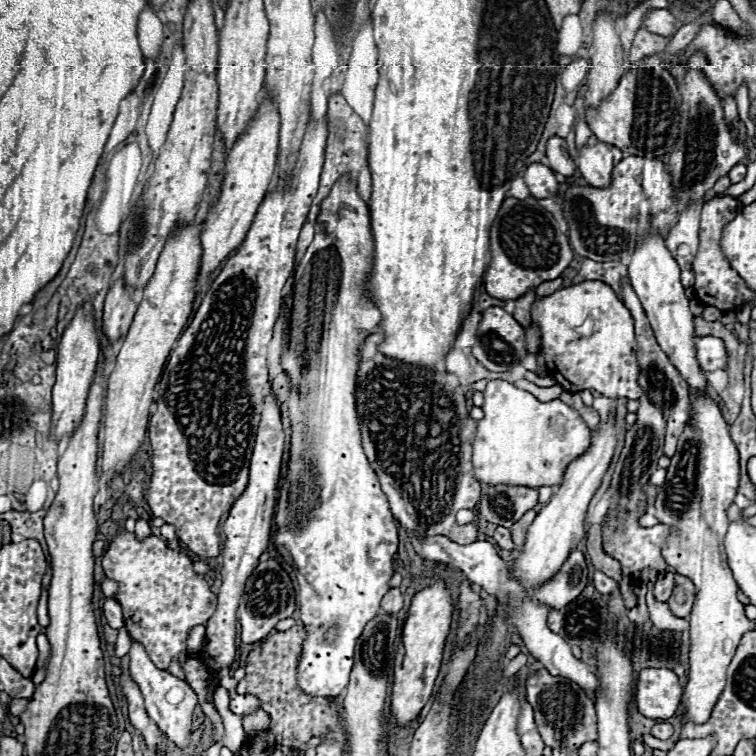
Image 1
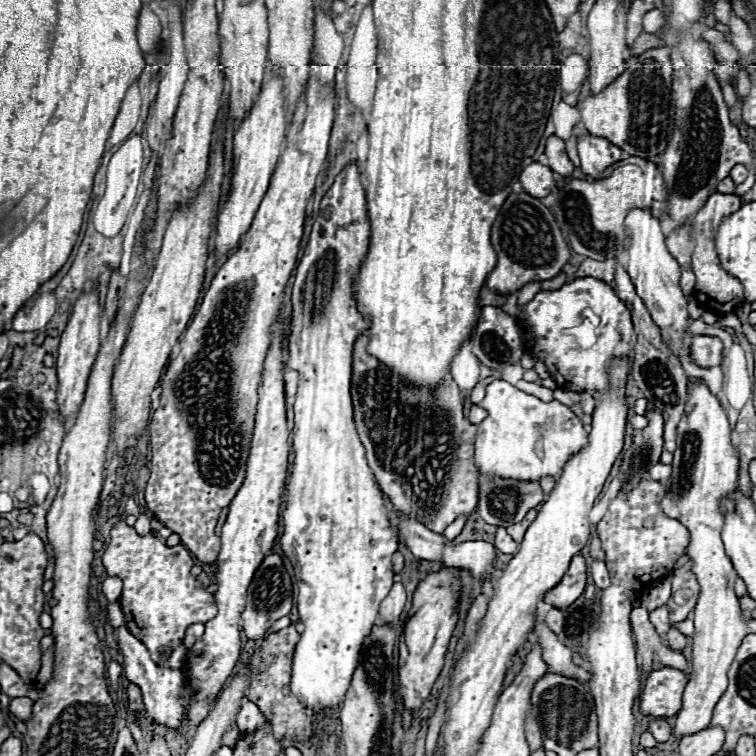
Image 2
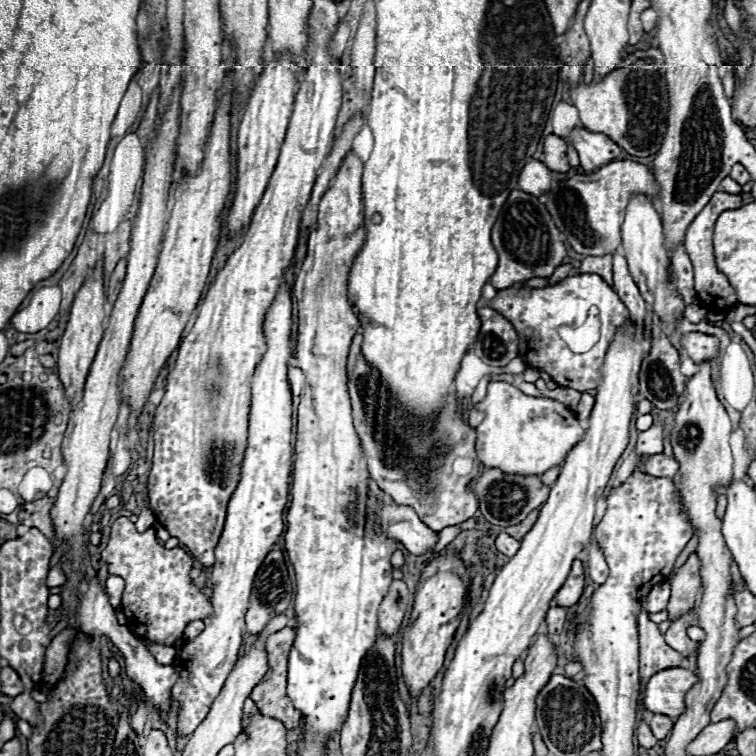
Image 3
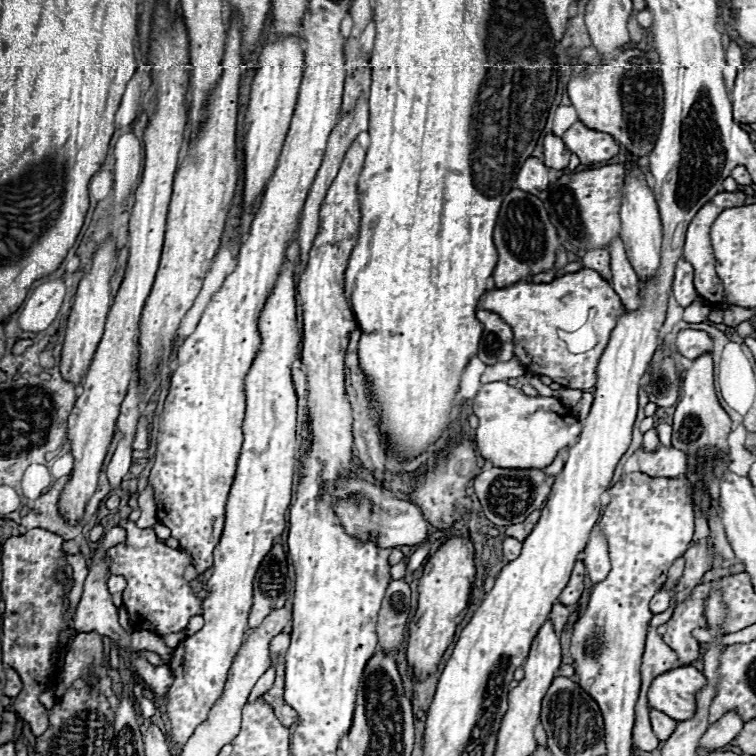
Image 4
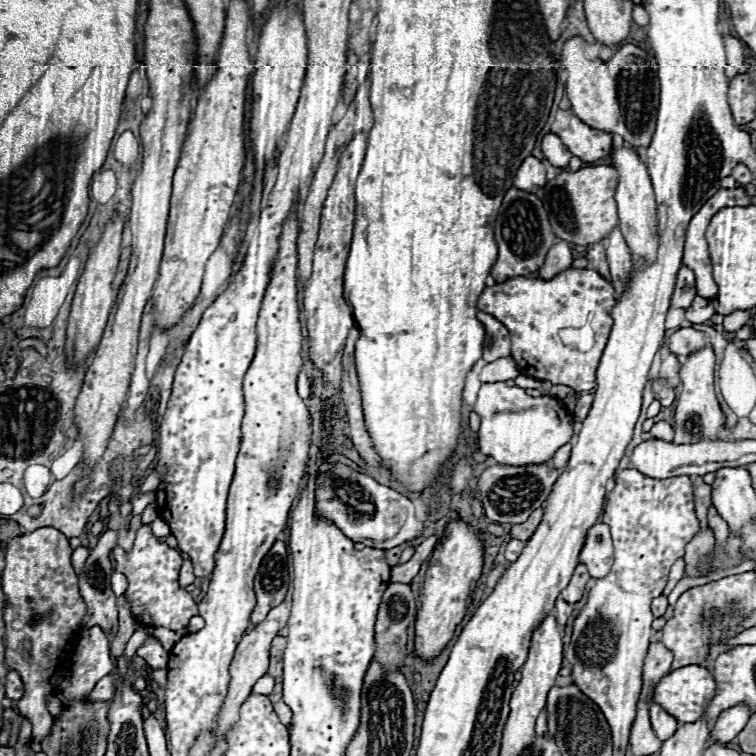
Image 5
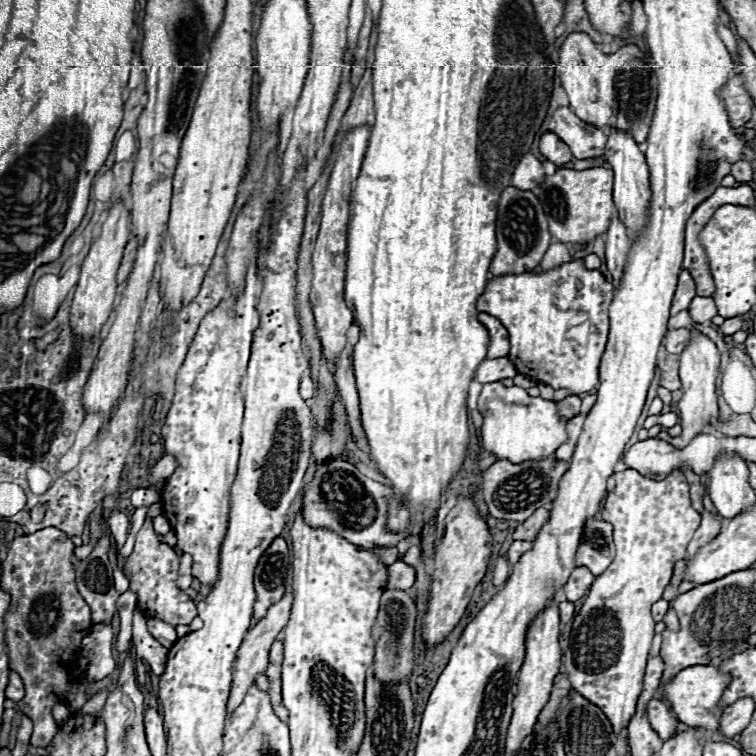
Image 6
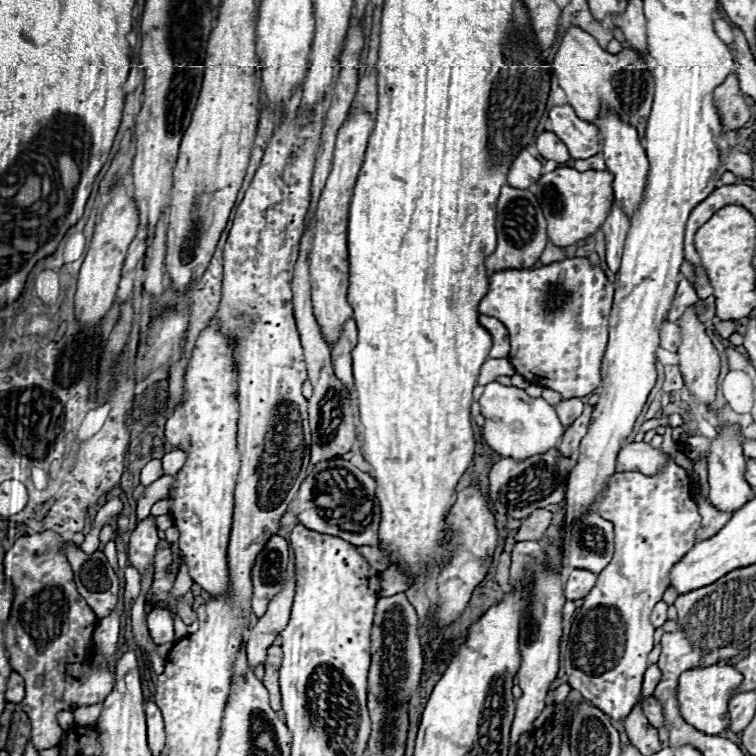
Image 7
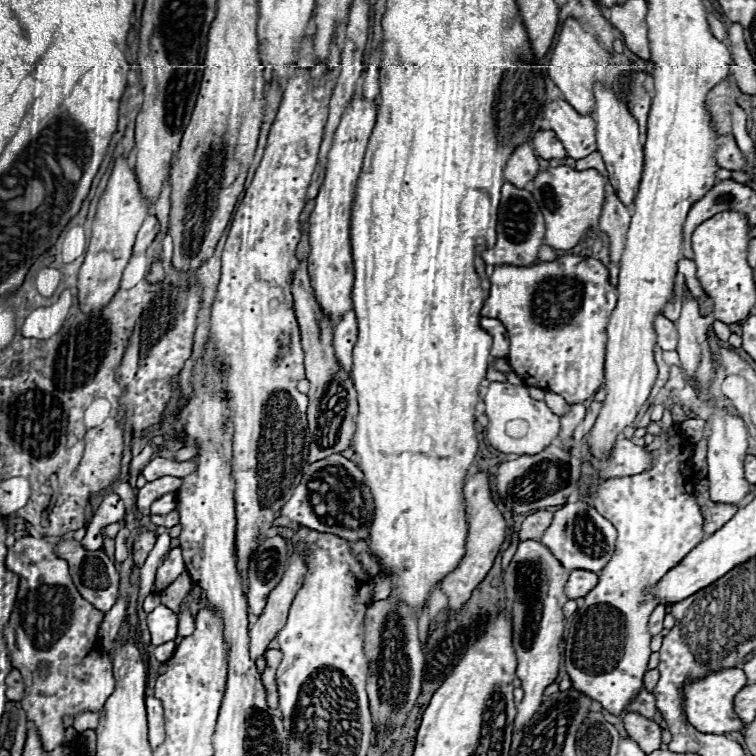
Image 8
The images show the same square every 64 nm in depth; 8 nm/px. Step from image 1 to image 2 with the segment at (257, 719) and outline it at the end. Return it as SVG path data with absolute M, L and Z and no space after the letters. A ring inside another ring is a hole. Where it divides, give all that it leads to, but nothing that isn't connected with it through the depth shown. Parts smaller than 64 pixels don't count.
M245 698L236 720L239 729L246 734L246 732L252 732L252 730L259 728L266 721L266 718L253 702Z

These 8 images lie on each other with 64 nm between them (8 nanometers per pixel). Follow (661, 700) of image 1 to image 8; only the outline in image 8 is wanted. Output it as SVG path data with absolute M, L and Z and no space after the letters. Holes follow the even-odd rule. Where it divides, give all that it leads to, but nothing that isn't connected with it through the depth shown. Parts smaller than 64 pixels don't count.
M726 668L720 672L712 672L704 680L694 680L684 686L684 710L688 722L706 734L726 734L740 732L744 728L742 720L734 712L734 696L746 686L746 674L740 668Z

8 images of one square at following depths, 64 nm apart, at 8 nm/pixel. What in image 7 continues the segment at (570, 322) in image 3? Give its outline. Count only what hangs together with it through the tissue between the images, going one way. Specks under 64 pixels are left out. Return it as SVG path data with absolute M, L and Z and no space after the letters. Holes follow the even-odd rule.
M566 258L562 262L552 262L548 266L540 266L540 268L522 268L522 270L498 270L490 276L490 288L488 288L488 294L480 300L480 306L478 306L478 312L480 314L486 314L486 316L492 316L492 318L498 318L506 328L508 328L508 334L510 334L510 362L512 366L516 368L518 374L524 376L526 382L530 384L536 384L536 386L544 386L544 388L550 388L554 392L560 392L564 396L564 400L570 400L570 398L584 398L584 396L590 396L602 382L602 376L600 376L600 366L602 366L602 356L604 356L604 350L606 350L606 342L608 342L608 316L610 316L610 308L612 308L612 300L614 300L614 288L612 284L608 282L604 270L600 266L592 266L592 262L588 258Z

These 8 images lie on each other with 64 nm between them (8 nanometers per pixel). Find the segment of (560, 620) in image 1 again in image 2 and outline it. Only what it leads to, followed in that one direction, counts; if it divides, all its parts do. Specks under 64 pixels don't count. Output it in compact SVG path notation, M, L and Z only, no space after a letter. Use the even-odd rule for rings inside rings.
M552 608L546 612L546 618L544 618L546 626L554 632L554 634L560 634L564 631L566 625L566 614L558 608Z

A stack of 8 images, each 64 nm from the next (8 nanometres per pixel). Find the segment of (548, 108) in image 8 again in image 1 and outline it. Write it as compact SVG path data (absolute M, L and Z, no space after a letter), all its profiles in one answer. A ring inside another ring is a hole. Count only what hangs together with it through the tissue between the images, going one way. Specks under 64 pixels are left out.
M594 140L586 146L582 146L580 158L578 158L578 168L590 186L602 188L602 186L610 184L612 170L620 160L622 160L620 148Z

